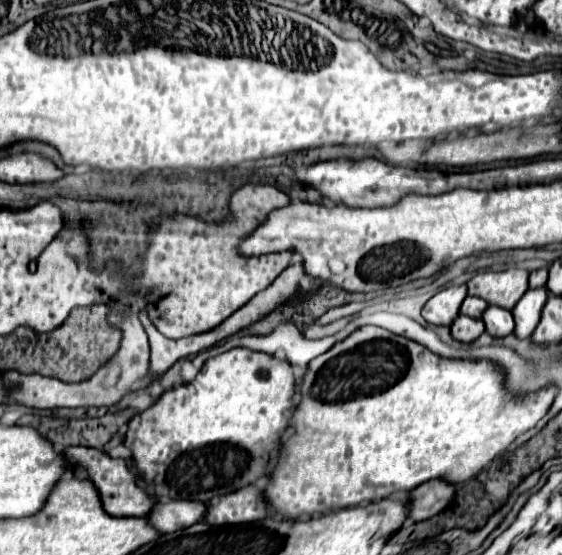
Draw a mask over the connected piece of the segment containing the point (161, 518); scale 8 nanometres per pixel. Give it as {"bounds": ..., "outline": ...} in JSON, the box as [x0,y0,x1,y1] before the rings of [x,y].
{"bounds":[146,501,202,533],"outline":[[[158,501],[150,509],[146,519],[154,529],[158,529],[158,533],[172,533],[178,529],[186,529],[186,525],[194,525],[202,521],[202,503],[198,501]]]}

